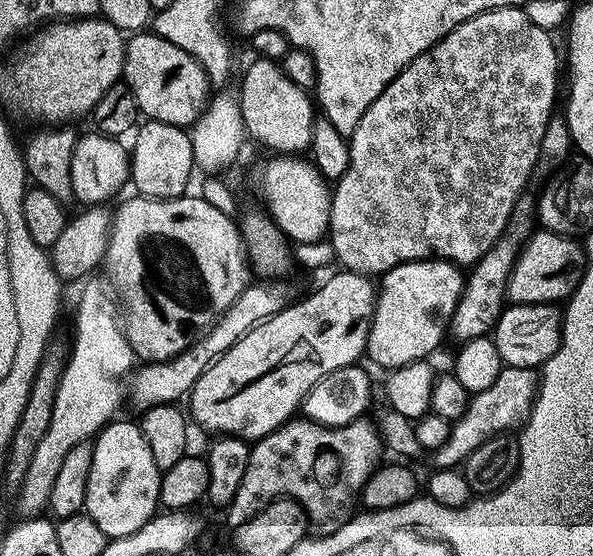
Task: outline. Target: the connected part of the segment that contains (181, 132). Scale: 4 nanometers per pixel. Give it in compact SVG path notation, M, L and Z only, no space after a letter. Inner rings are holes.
M144 120L134 130L135 146L130 146L131 175L130 184L136 185L144 197L155 197L164 201L170 197L181 197L188 192L191 169L196 168L191 134L184 126L170 125L160 121ZM143 125L143 126L142 126Z

